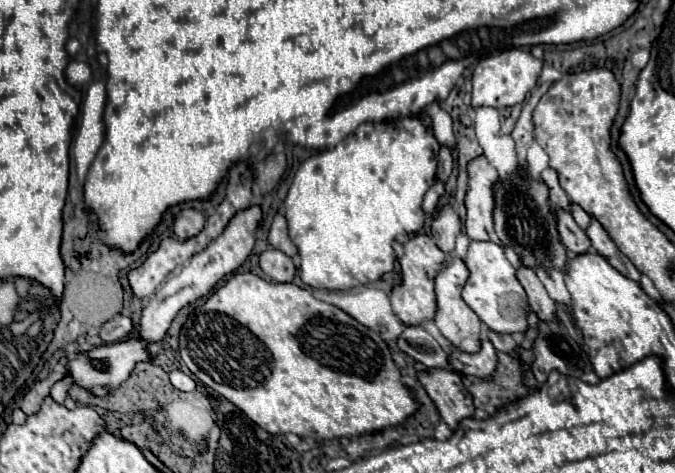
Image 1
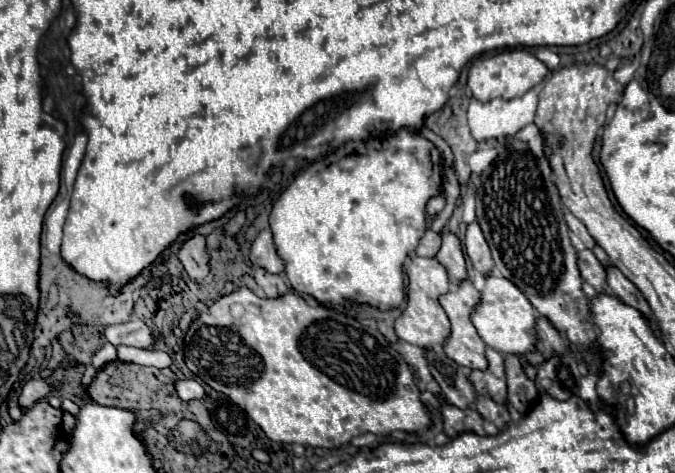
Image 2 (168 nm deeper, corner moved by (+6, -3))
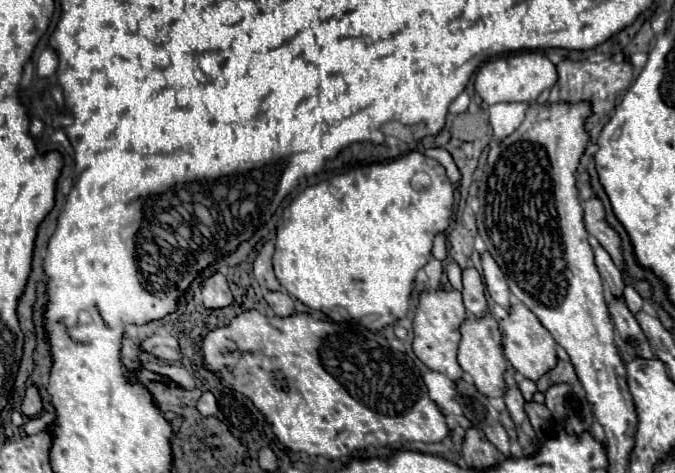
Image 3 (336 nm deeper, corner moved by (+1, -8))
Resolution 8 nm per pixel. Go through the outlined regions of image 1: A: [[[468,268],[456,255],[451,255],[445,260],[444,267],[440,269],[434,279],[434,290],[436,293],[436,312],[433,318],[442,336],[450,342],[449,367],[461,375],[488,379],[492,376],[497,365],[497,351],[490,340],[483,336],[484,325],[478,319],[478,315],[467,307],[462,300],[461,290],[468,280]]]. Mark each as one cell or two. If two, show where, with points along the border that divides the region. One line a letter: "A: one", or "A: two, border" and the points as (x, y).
A: two, border (482, 335), (479, 340), (479, 348), (474, 352), (466, 352), (456, 345), (451, 345)

